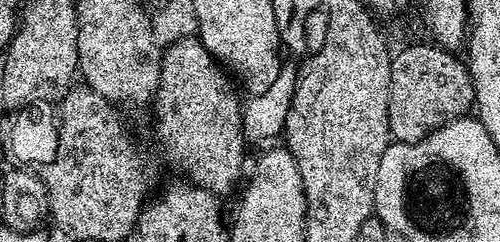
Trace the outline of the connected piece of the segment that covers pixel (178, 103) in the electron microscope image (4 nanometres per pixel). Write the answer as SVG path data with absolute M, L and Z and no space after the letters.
M194 36L181 38L165 47L158 93L154 95L152 103L158 138L162 141L163 148L170 153L171 160L178 162L179 168L197 185L212 190L219 196L225 195L225 190L232 189L241 180L242 169L246 166L248 139L242 129L244 102L238 99L239 91L236 86L234 91L233 85L235 83L231 75L223 69L217 58L210 55L201 40Z

